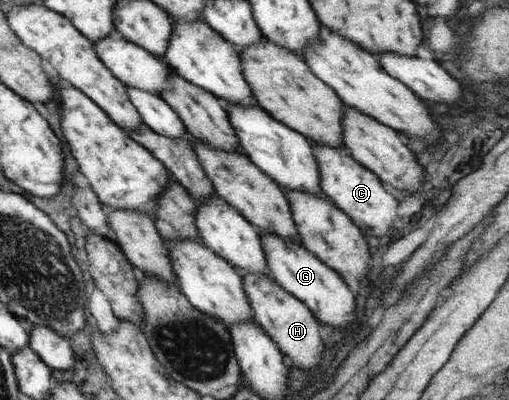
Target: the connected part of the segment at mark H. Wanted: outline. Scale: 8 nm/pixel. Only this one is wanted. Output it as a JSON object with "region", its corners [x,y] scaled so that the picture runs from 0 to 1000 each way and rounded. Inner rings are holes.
{"region":[[[493,680],[470,685],[477,728],[493,760],[497,800],[530,838],[560,888],[560,898],[572,893],[595,923],[623,918],[637,883],[637,863],[627,835],[629,808],[603,763],[595,763],[572,730],[560,728],[536,693]]]}

